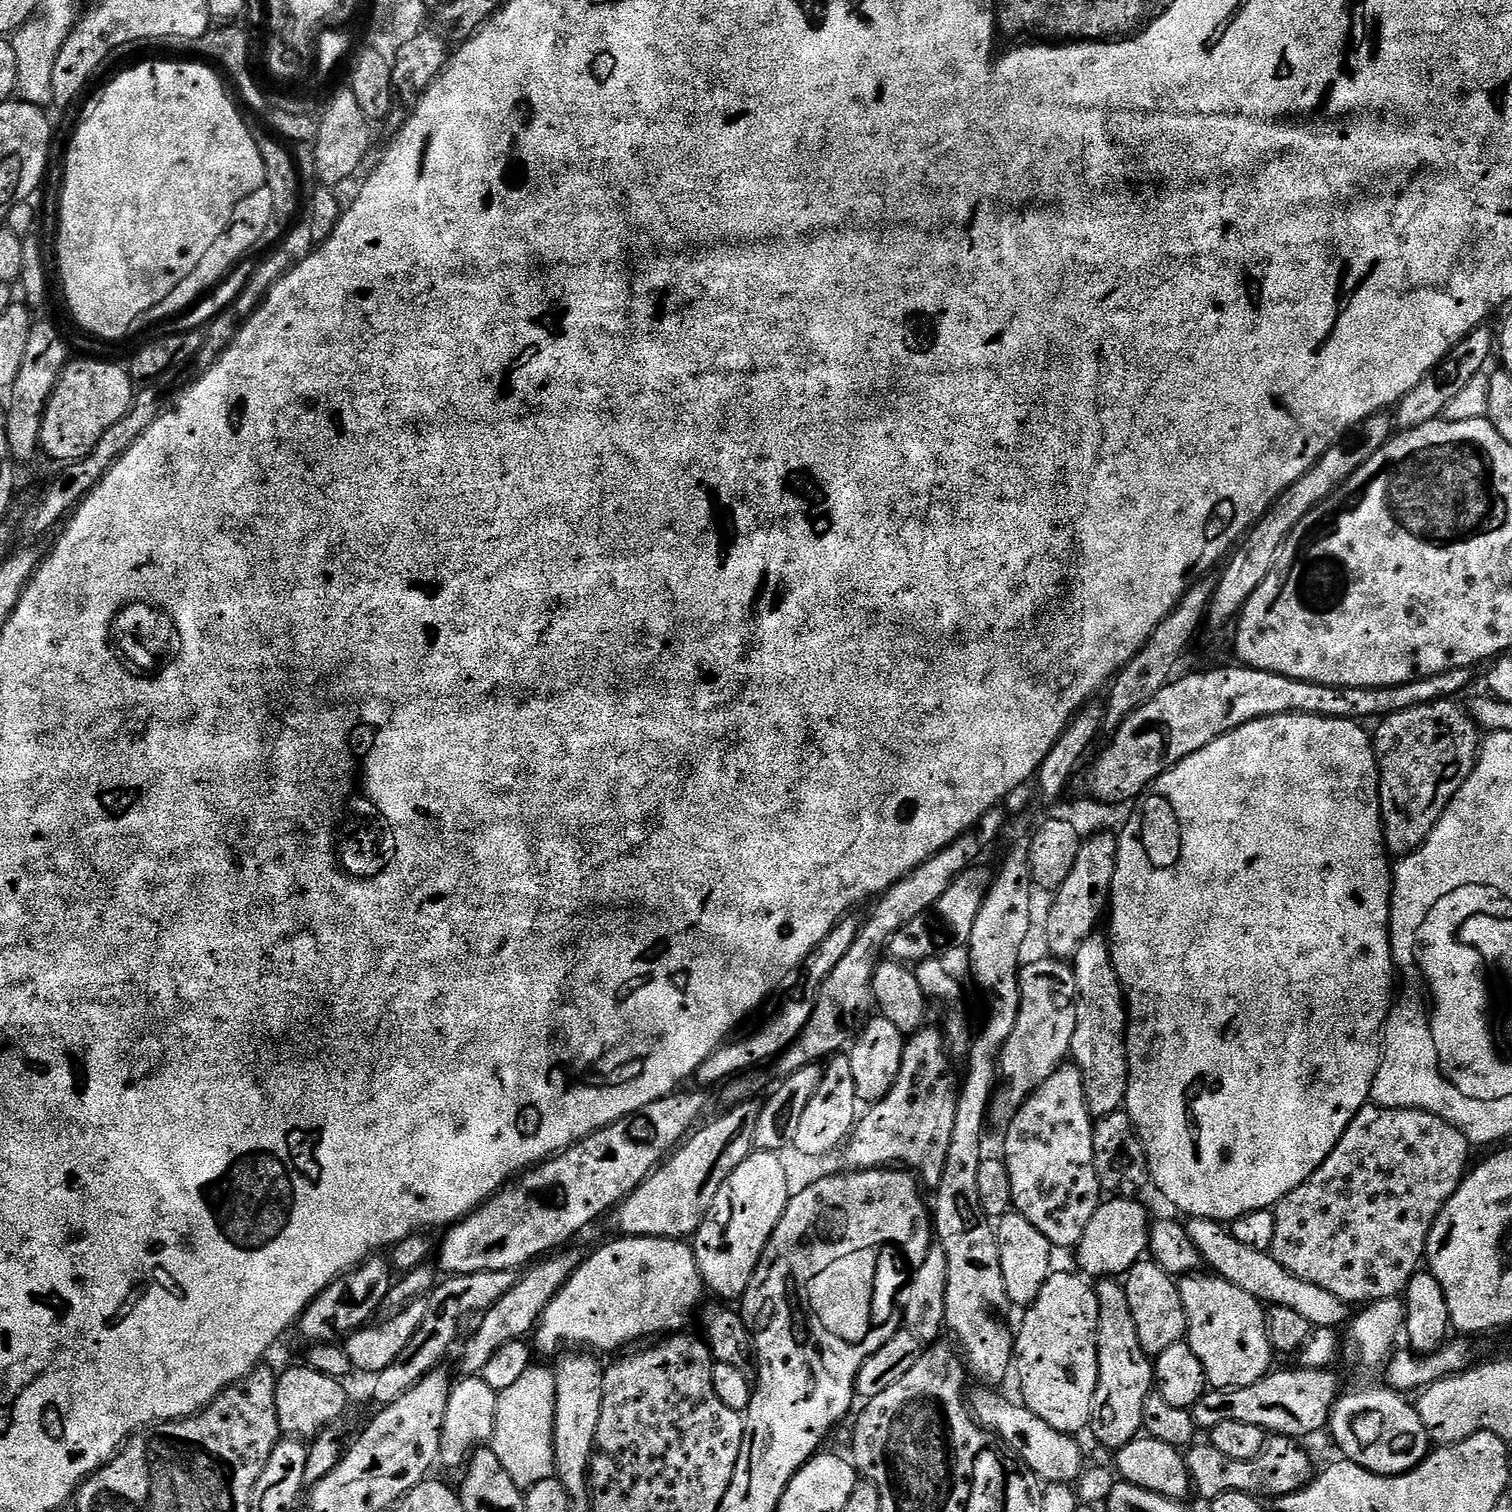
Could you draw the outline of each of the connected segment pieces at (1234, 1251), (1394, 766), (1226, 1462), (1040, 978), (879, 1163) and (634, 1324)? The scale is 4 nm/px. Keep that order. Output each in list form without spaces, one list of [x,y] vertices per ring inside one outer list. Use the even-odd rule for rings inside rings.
[[[1194,1216],[1187,1221],[1186,1227],[1188,1237],[1200,1251],[1203,1263],[1209,1264],[1212,1267],[1209,1269],[1215,1275],[1238,1286],[1238,1290],[1246,1290],[1246,1294],[1250,1294],[1261,1304],[1286,1306],[1286,1310],[1294,1310],[1301,1318],[1306,1318],[1312,1328],[1336,1328],[1349,1319],[1350,1308],[1342,1298],[1330,1294],[1330,1290],[1322,1290],[1322,1286],[1314,1286],[1314,1282],[1306,1282],[1290,1274],[1290,1270],[1286,1270],[1282,1262],[1272,1257],[1271,1251],[1259,1252],[1243,1242],[1238,1242],[1238,1238],[1234,1238],[1221,1221]]]
[[[1445,698],[1443,700],[1435,700],[1429,704],[1423,704],[1422,706],[1414,706],[1413,708],[1407,708],[1406,710],[1398,710],[1398,714],[1390,714],[1383,717],[1379,721],[1380,724],[1374,728],[1374,743],[1376,746],[1376,758],[1380,761],[1380,817],[1384,823],[1384,845],[1388,848],[1389,853],[1393,857],[1403,858],[1408,855],[1409,852],[1416,851],[1417,848],[1423,844],[1424,839],[1432,832],[1433,826],[1440,821],[1440,816],[1444,813],[1444,809],[1447,808],[1449,800],[1456,795],[1456,791],[1466,782],[1466,778],[1474,770],[1476,765],[1476,758],[1480,755],[1480,746],[1482,743],[1482,732],[1478,727],[1475,720],[1472,719],[1469,709],[1464,708],[1452,698]]]
[[[1273,1435],[1271,1438],[1265,1439],[1264,1448],[1258,1450],[1258,1454],[1254,1454],[1254,1458],[1249,1460],[1226,1458],[1226,1454],[1221,1454],[1219,1450],[1214,1450],[1212,1444],[1196,1442],[1187,1449],[1184,1461],[1192,1479],[1195,1495],[1200,1495],[1204,1502],[1211,1502],[1214,1498],[1218,1498],[1218,1494],[1226,1494],[1227,1492],[1250,1492],[1257,1498],[1265,1498],[1264,1496],[1273,1496],[1273,1498],[1289,1496],[1291,1492],[1296,1492],[1301,1486],[1307,1484],[1314,1475],[1313,1461],[1303,1447],[1290,1436]]]
[[[1047,958],[1048,960],[1032,960],[1020,969],[1020,1013],[1018,1022],[1014,1022],[1014,1034],[1006,1042],[1000,1055],[999,1075],[1008,1079],[1008,1085],[999,1089],[994,1100],[994,1116],[1007,1122],[1018,1111],[1020,1105],[1030,1093],[1046,1078],[1050,1078],[1052,1071],[1069,1059],[1074,1038],[1074,1026],[1078,1026],[1078,1006],[1076,1005],[1076,979],[1071,967],[1063,959]]]
[[[925,1026],[905,1043],[902,1054],[902,1070],[898,1074],[894,1086],[881,1100],[875,1101],[869,1107],[872,1109],[865,1116],[863,1113],[857,1119],[846,1141],[846,1147],[843,1149],[843,1152],[845,1151],[843,1164],[845,1169],[863,1170],[885,1166],[903,1166],[919,1177],[925,1189],[935,1190],[940,1185],[942,1170],[946,1166],[946,1150],[950,1150],[950,1133],[954,1130],[958,1080],[948,1073],[952,1068],[953,1061],[946,1051],[941,1033],[937,1029],[936,1032],[931,1026]]]
[[[620,1236],[615,1239],[602,1245],[593,1256],[589,1255],[585,1259],[540,1315],[539,1323],[534,1329],[534,1348],[539,1355],[541,1352],[549,1358],[555,1357],[565,1346],[583,1346],[596,1354],[619,1353],[649,1338],[680,1334],[687,1329],[684,1327],[687,1326],[692,1311],[701,1307],[700,1295],[705,1295],[706,1292],[693,1245],[684,1240],[667,1240],[653,1236]]]

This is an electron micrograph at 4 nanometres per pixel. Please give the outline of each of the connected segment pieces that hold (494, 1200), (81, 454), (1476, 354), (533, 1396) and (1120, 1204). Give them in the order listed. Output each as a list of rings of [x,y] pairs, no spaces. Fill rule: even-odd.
[[[700,1090],[684,1091],[677,1091],[658,1102],[650,1102],[650,1106],[638,1110],[633,1116],[622,1118],[590,1134],[584,1140],[577,1140],[559,1156],[553,1156],[552,1159],[519,1173],[518,1178],[505,1184],[488,1201],[443,1233],[444,1241],[441,1244],[439,1241],[438,1244],[439,1271],[444,1271],[448,1276],[498,1270],[516,1272],[563,1249],[572,1242],[567,1240],[574,1239],[587,1224],[594,1223],[603,1212],[611,1213],[616,1205],[626,1199],[650,1173],[655,1172],[665,1157],[701,1123],[700,1115],[708,1104],[707,1098],[704,1097],[707,1095]]]
[[[73,359],[64,368],[60,381],[42,418],[40,447],[43,455],[56,462],[71,462],[86,458],[98,446],[98,438],[130,410],[134,399],[134,381],[123,363],[111,364],[108,360]]]
[[[1481,326],[1466,334],[1456,346],[1445,354],[1436,368],[1430,370],[1426,374],[1426,378],[1422,378],[1422,382],[1418,382],[1418,386],[1414,386],[1414,390],[1407,392],[1396,403],[1394,406],[1395,427],[1403,430],[1425,424],[1430,420],[1441,419],[1446,406],[1450,406],[1450,402],[1454,402],[1454,398],[1458,398],[1458,394],[1462,394],[1462,390],[1469,384],[1470,378],[1481,375],[1485,371],[1483,368],[1487,366],[1491,356],[1494,356],[1493,329],[1491,332],[1488,326]]]
[[[533,1366],[514,1382],[514,1386],[506,1386],[496,1397],[496,1429],[490,1441],[490,1449],[502,1462],[506,1473],[520,1489],[526,1490],[534,1486],[534,1482],[542,1482],[550,1478],[556,1471],[554,1458],[554,1410],[556,1409],[556,1387],[554,1386],[554,1371],[551,1367],[539,1368]]]
[[[1108,1198],[1100,1203],[1094,1218],[1090,1218],[1090,1226],[1086,1226],[1086,1234],[1082,1234],[1074,1249],[1079,1271],[1085,1277],[1123,1277],[1149,1251],[1150,1219],[1140,1202],[1136,1198]]]

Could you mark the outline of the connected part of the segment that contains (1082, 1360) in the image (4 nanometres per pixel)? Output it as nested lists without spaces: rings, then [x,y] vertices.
[[[1053,1271],[1038,1298],[1025,1311],[1028,1313],[1020,1324],[1020,1332],[1018,1328],[1014,1336],[1014,1372],[1020,1375],[1024,1407],[1038,1414],[1046,1426],[1054,1426],[1054,1430],[1080,1434],[1083,1428],[1085,1431],[1092,1423],[1094,1390],[1098,1386],[1098,1298],[1095,1287],[1083,1275],[1073,1272]]]

